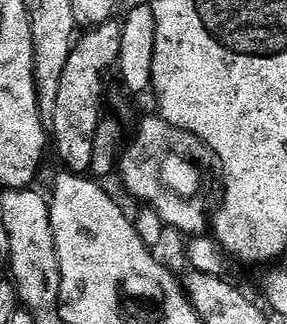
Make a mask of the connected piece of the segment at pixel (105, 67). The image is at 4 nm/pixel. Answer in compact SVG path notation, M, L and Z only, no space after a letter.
M116 21L103 23L85 30L77 38L70 53L70 61L66 61L62 86L58 93L58 105L50 121L50 139L54 144L54 151L56 147L61 161L64 162L65 172L82 176L89 174L93 140L102 118L100 106L104 103L104 78L111 67L113 70L119 64L121 49L121 24Z

